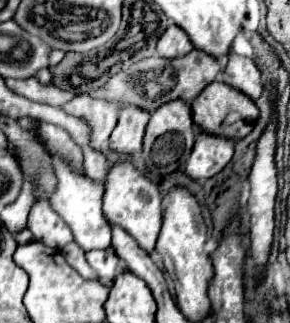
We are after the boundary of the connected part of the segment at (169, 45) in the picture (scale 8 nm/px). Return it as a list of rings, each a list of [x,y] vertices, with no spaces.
[[[170,25],[162,37],[158,39],[158,45],[156,45],[156,51],[160,57],[166,57],[166,59],[176,59],[176,57],[182,57],[186,53],[190,53],[194,47],[190,45],[190,41],[186,41],[186,33],[182,33],[182,29],[178,29],[176,25]]]

